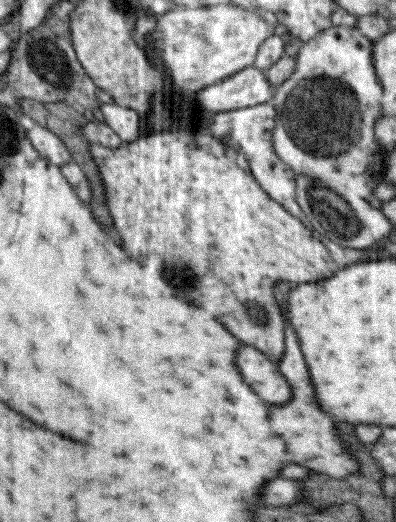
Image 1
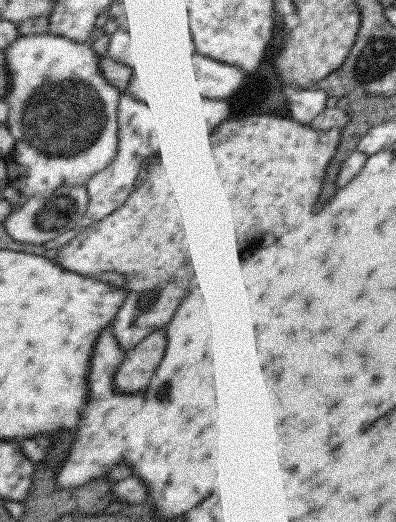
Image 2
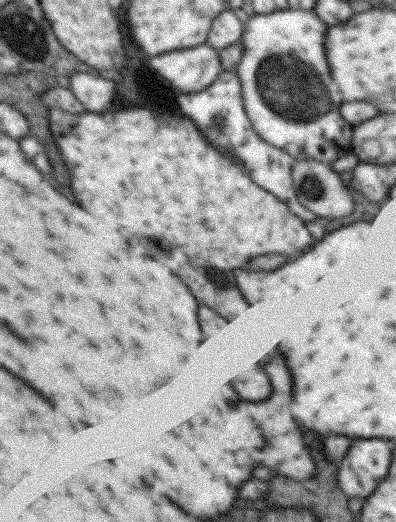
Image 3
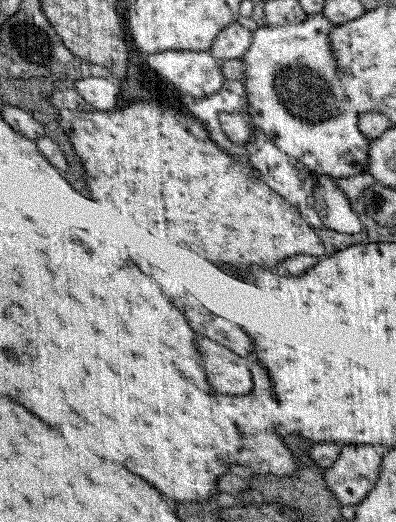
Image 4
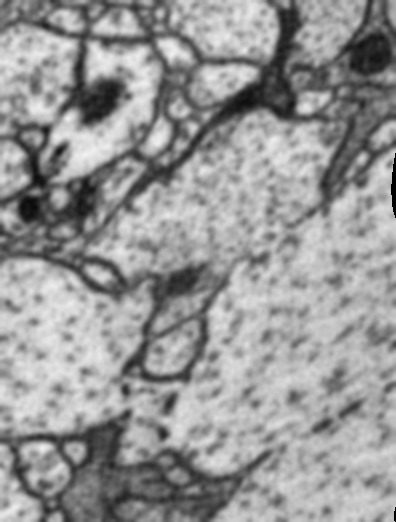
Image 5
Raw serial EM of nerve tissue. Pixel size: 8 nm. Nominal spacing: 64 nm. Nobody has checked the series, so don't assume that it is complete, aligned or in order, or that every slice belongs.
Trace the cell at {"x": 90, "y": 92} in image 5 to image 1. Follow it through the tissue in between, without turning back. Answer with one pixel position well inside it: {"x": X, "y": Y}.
{"x": 325, "y": 111}

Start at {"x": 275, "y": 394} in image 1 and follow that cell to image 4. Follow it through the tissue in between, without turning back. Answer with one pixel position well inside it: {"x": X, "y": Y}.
{"x": 226, "y": 372}

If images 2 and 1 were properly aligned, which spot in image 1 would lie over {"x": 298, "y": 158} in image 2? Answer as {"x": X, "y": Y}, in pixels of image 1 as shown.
{"x": 126, "y": 173}

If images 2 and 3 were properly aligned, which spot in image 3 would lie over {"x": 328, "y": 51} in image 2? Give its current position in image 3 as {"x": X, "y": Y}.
{"x": 78, "y": 32}

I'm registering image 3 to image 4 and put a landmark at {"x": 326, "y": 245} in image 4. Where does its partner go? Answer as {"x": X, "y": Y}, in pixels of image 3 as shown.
{"x": 309, "y": 236}

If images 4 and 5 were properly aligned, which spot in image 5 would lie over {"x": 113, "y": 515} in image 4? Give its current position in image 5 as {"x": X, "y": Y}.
{"x": 276, "y": 504}

